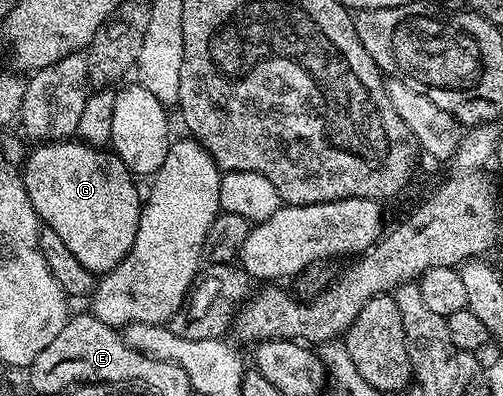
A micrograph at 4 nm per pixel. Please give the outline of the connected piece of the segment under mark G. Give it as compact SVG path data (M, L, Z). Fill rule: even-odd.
M76 138L40 142L33 148L36 149L27 153L22 165L22 175L24 189L41 225L54 230L54 234L62 238L62 243L68 247L70 254L74 254L74 258L78 258L78 262L82 262L86 270L93 274L105 274L114 270L126 258L138 231L142 192L136 189L137 181L133 173L128 171L128 167L115 152L94 148Z

